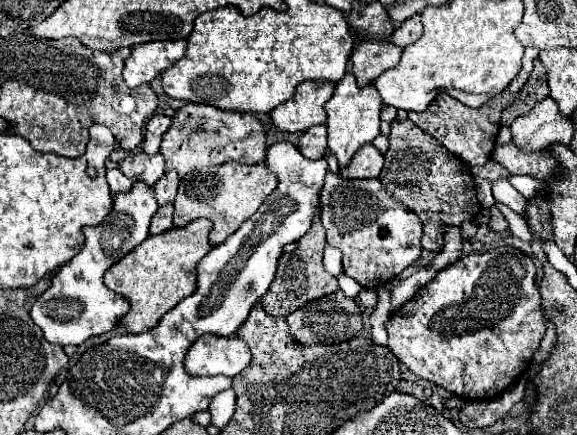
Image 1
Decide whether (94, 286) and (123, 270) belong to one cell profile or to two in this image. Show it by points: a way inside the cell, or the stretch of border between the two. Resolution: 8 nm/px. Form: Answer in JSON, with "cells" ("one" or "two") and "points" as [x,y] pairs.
{"cells":"two","points":[[118,327],[117,322],[129,311],[129,301],[108,289],[103,280],[104,273],[149,236]]}

